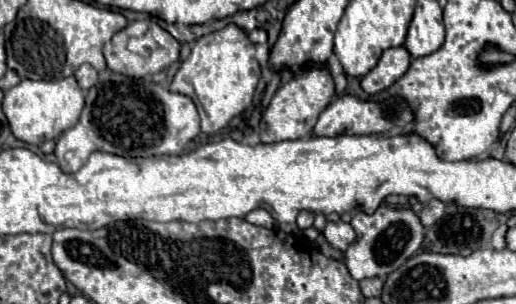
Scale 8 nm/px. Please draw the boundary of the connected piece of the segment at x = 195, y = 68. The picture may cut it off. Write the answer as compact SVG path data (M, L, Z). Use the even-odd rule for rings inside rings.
M229 24L223 30L201 36L193 44L189 58L181 64L171 82L171 90L191 96L207 114L201 116L201 130L205 134L217 134L251 106L259 76L261 66L255 60L255 44L239 26Z

